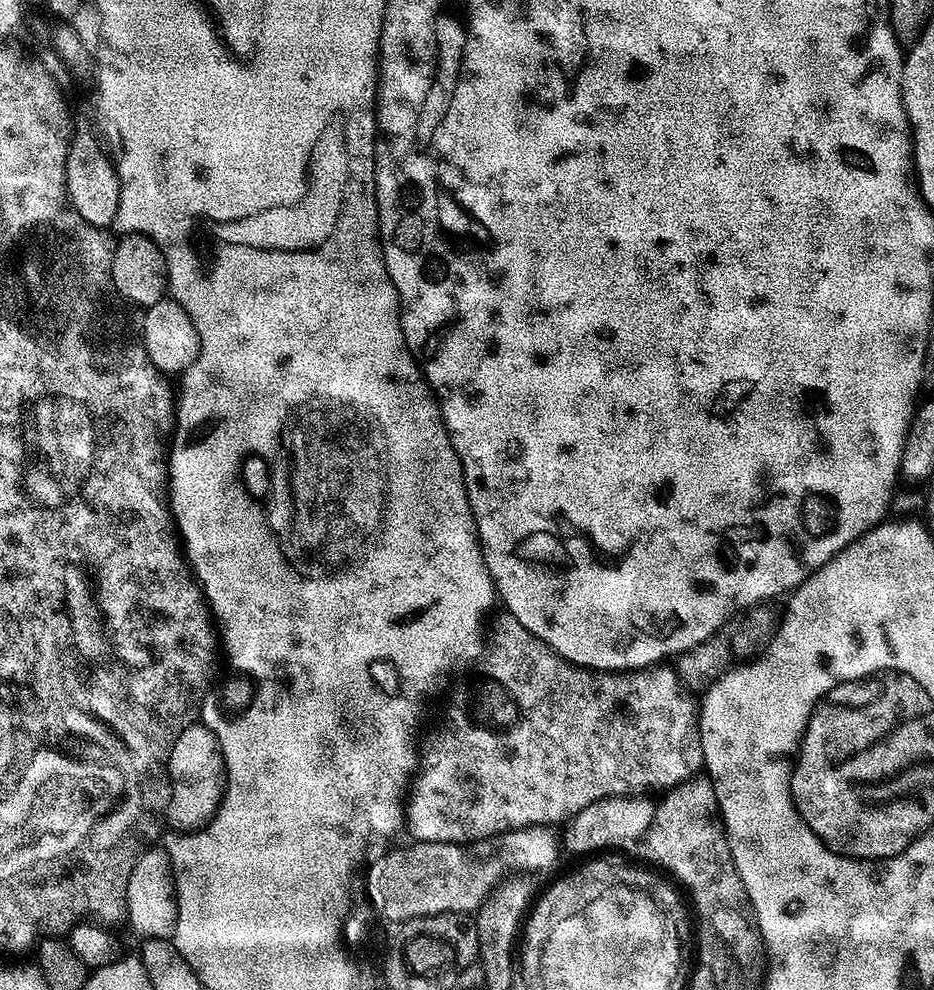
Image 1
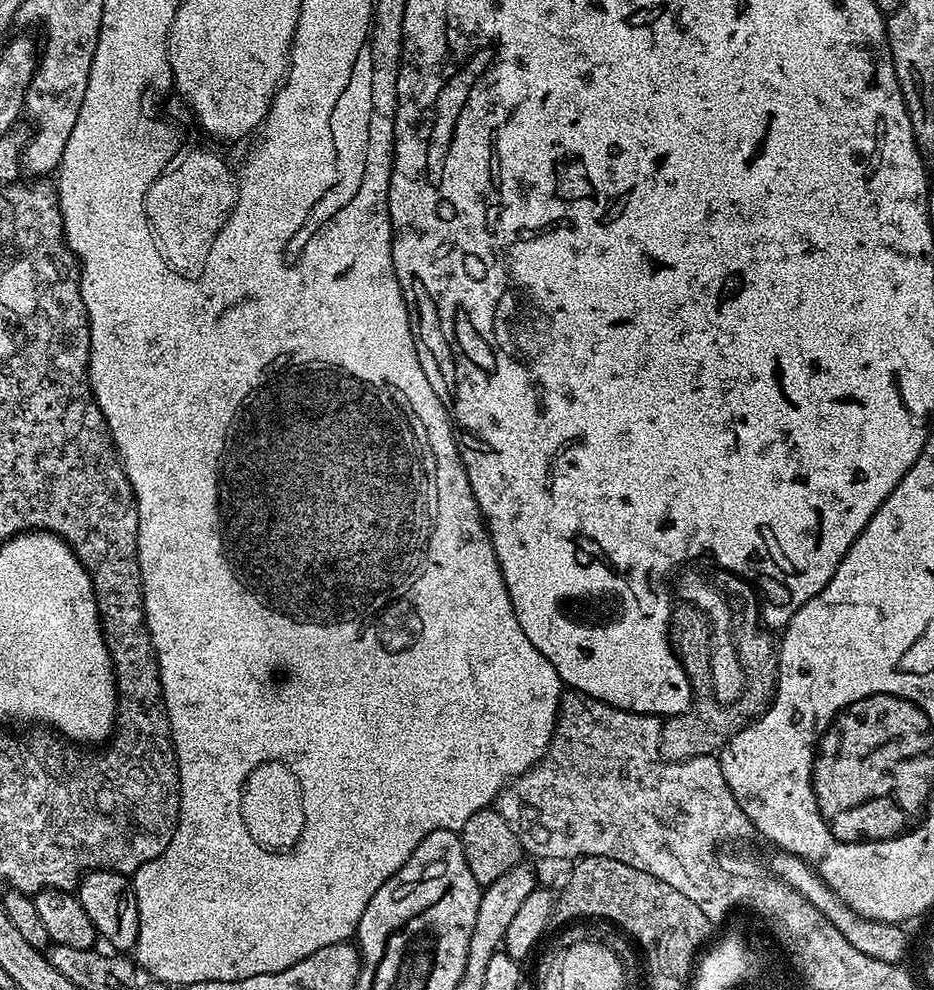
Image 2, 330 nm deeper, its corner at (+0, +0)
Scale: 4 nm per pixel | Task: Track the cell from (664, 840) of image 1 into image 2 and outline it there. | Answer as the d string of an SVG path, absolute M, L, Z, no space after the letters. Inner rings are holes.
M585 856L571 868L564 889L555 897L549 929L556 930L585 918L599 918L629 932L641 949L652 948L652 944L656 944L656 948L692 948L688 936L713 935L713 921L708 920L686 894L678 894L674 886L662 882L662 878L654 878L654 874L646 874L646 870L634 870L634 866L626 866L626 862L605 856Z

